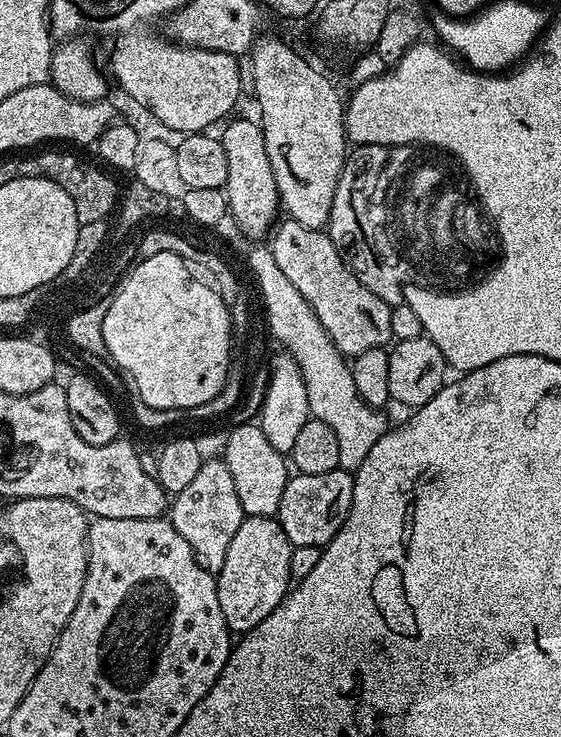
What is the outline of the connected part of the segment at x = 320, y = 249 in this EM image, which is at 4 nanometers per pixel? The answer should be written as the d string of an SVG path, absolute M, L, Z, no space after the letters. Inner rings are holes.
M284 218L273 227L266 247L274 262L278 262L278 270L282 270L298 294L310 302L318 322L322 322L326 334L345 358L385 347L392 340L390 314L393 305L378 298L374 290L366 287L352 273L327 231L307 228L302 226L302 222Z

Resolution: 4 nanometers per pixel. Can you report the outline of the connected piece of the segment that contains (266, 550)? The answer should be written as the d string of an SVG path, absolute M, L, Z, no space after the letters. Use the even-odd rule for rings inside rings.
M245 516L242 526L234 534L230 542L230 550L226 550L226 562L222 562L222 570L215 573L218 590L218 606L222 606L222 618L226 618L229 629L233 633L247 634L262 622L284 601L290 591L290 554L293 547L286 538L286 530L282 530L276 516Z

